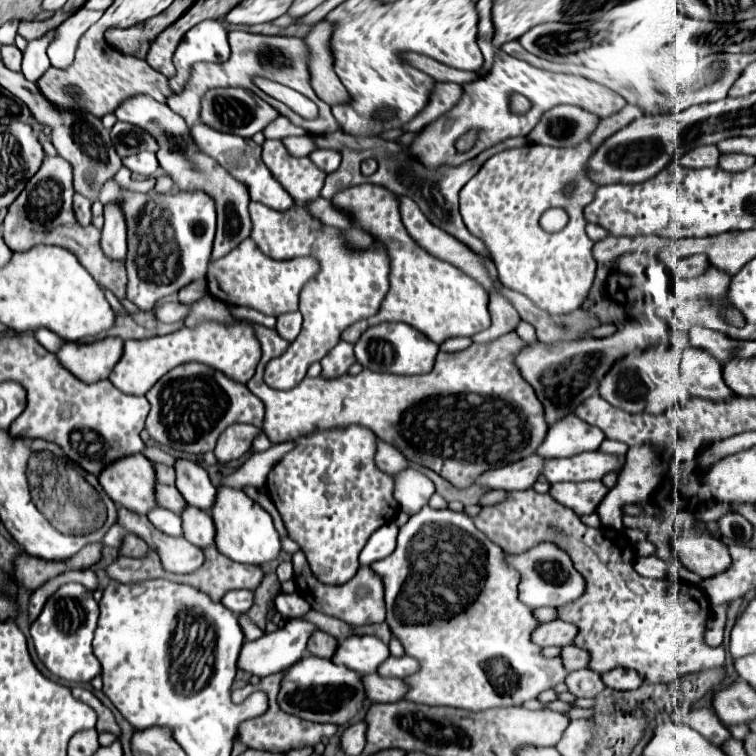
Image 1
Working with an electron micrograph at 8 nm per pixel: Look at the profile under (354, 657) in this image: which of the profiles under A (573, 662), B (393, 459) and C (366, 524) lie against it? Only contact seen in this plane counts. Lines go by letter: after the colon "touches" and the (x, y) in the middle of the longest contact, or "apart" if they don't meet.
A: apart
B: apart
C: apart

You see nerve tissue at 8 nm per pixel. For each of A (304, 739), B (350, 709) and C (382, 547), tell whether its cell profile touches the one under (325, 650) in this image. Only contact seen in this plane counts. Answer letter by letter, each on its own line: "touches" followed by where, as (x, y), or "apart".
A: apart
B: touches (318, 656)
C: apart

